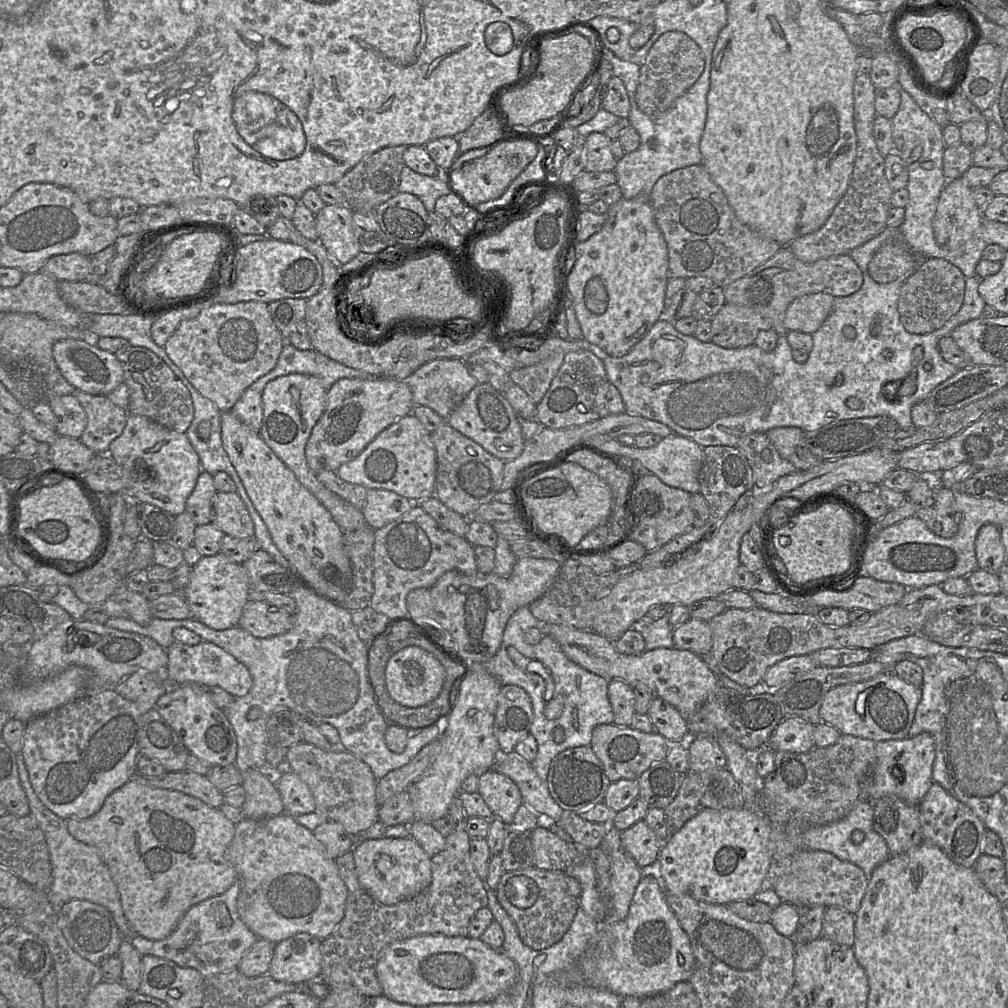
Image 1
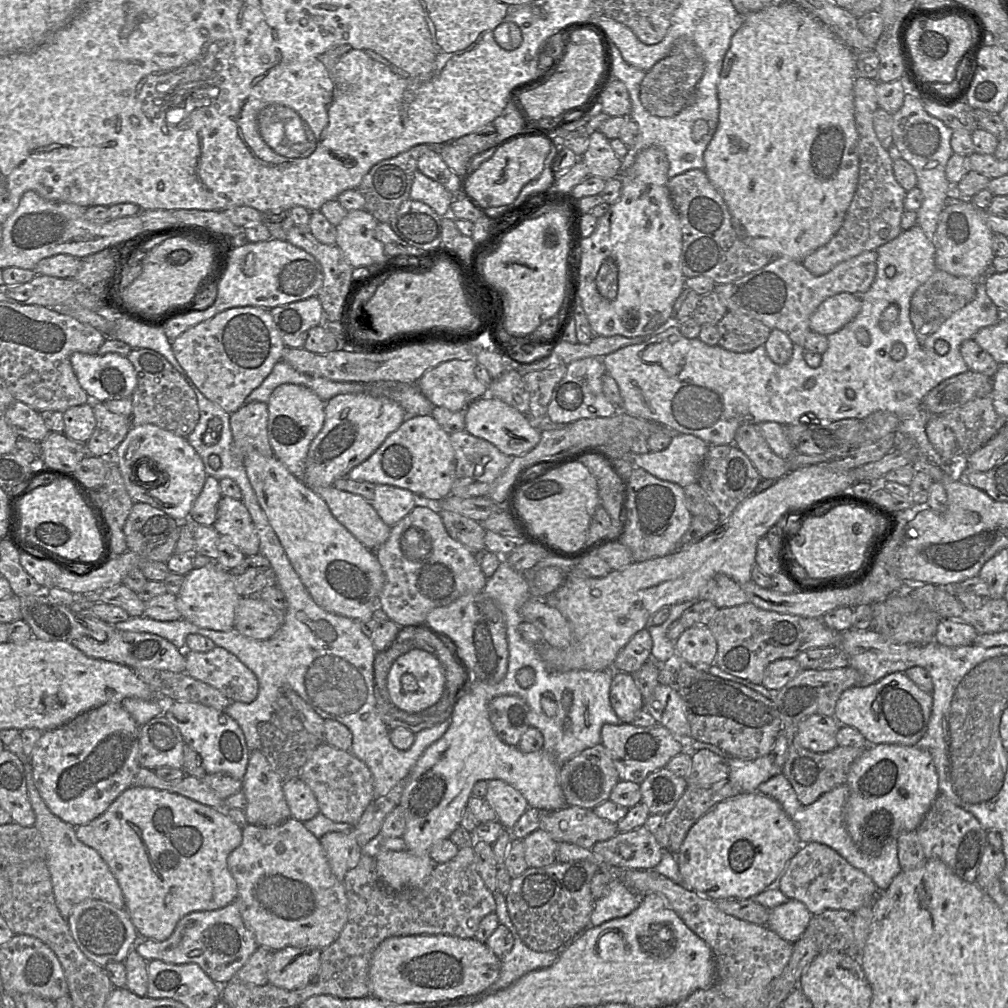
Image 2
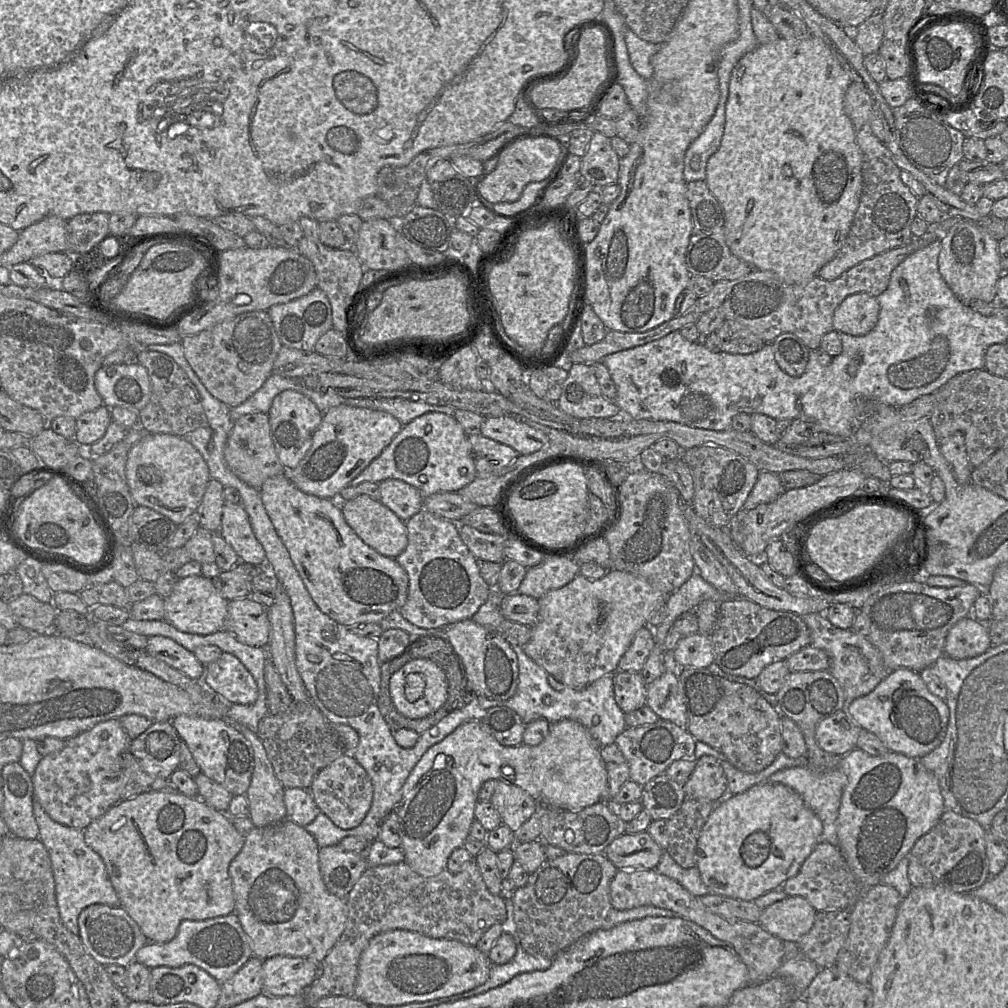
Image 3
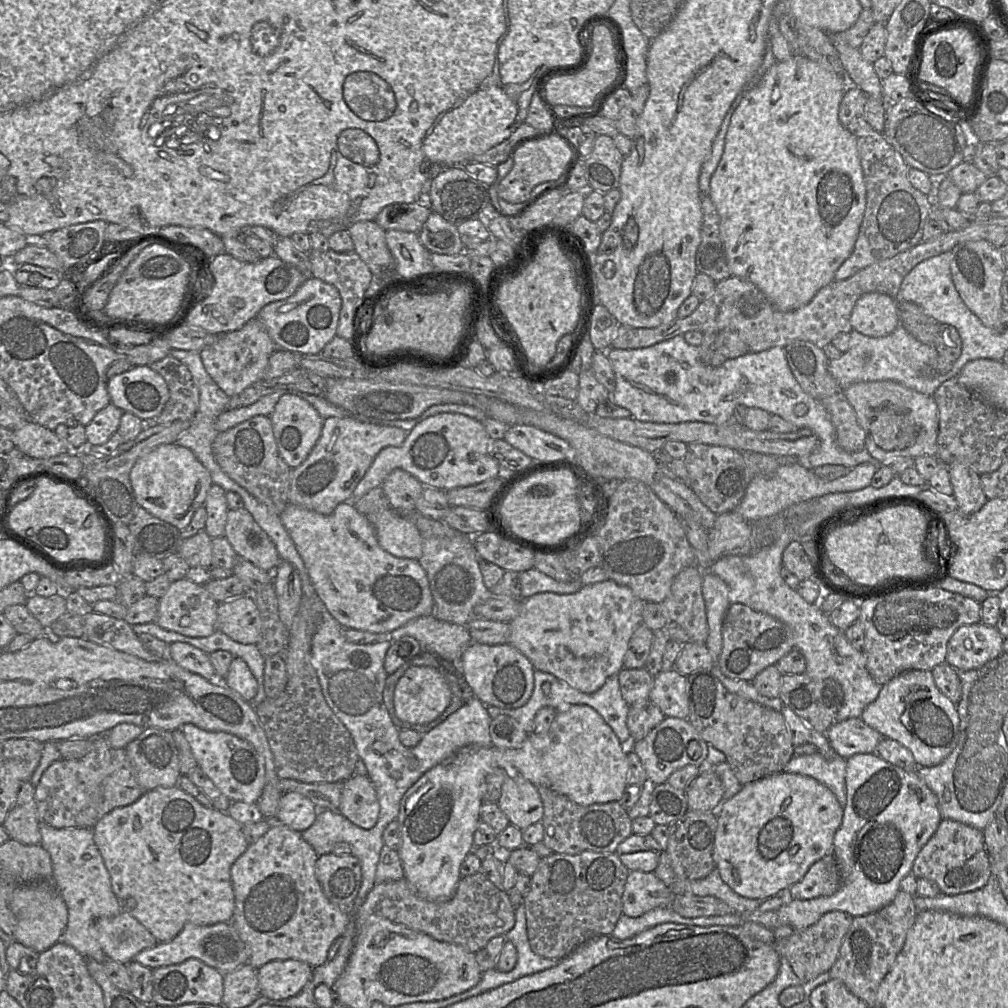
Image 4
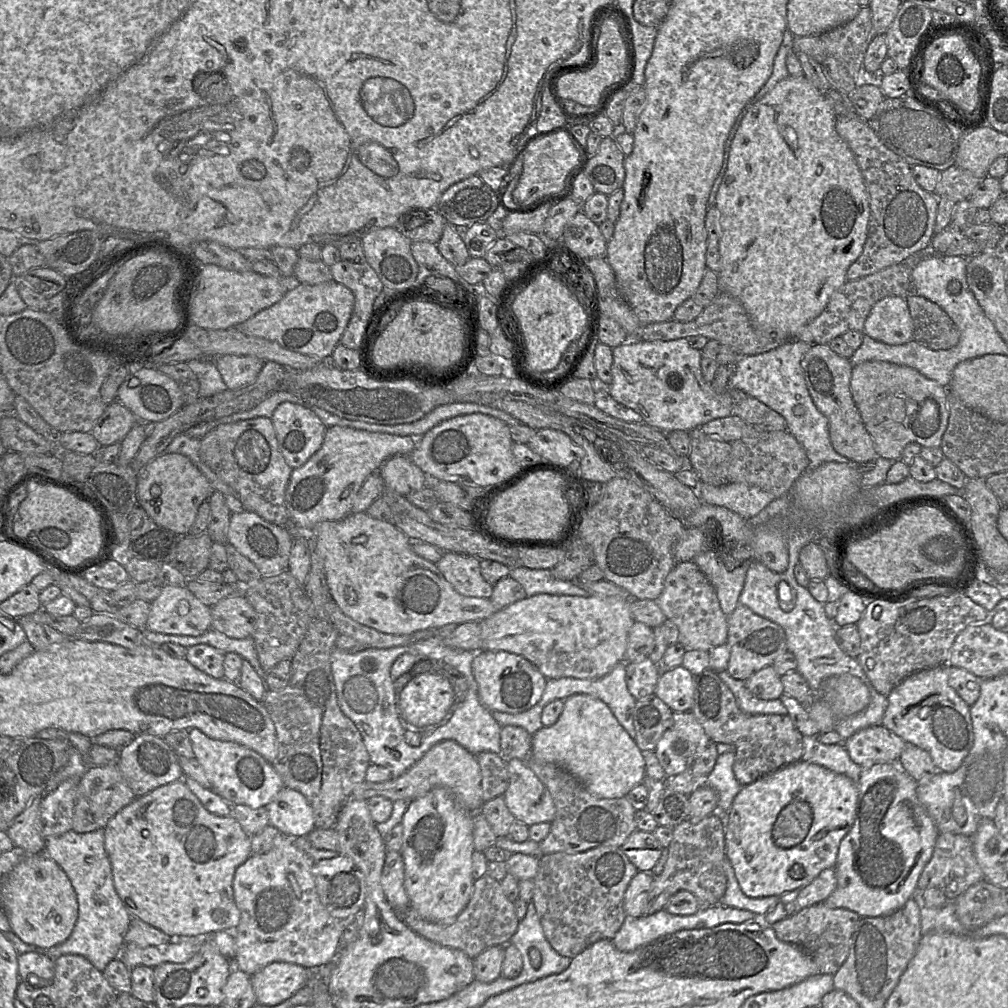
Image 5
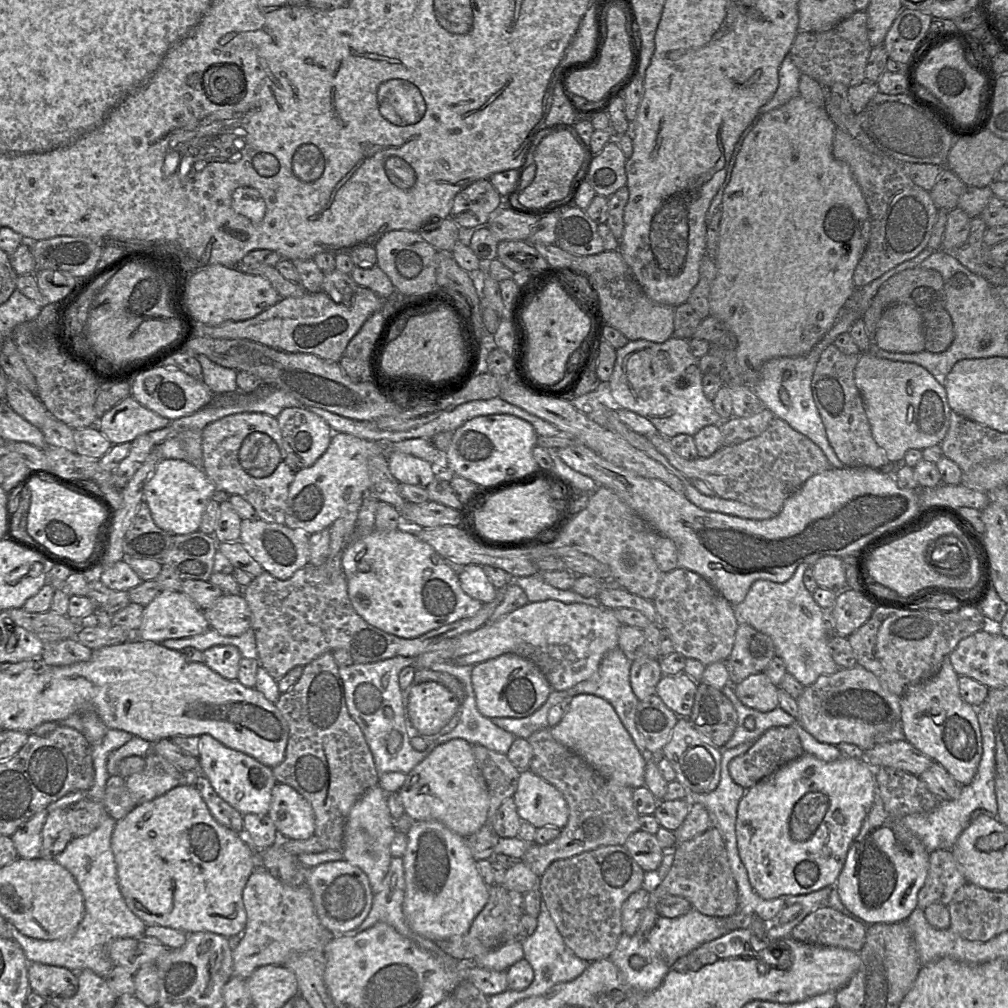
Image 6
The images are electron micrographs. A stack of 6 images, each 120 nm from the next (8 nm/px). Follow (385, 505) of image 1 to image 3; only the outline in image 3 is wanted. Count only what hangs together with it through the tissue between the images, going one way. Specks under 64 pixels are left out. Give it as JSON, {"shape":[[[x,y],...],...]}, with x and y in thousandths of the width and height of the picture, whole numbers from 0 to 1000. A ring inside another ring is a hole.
{"shape":[[[383,475],[376,479],[377,498],[403,518],[420,505],[418,488],[395,475]]]}

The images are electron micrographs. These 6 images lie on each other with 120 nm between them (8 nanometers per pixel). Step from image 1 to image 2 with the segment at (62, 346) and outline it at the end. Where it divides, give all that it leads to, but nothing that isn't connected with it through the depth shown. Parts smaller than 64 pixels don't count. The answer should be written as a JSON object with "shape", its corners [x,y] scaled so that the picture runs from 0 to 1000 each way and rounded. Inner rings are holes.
{"shape":[[[74,349],[69,360],[90,398],[130,395],[136,383],[134,366],[126,353]]]}

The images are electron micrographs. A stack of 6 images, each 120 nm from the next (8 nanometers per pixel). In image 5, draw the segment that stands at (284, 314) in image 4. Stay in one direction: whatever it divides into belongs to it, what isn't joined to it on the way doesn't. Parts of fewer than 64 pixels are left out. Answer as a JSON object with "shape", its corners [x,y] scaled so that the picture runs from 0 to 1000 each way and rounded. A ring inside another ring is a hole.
{"shape":[[[331,278],[313,283],[298,281],[288,285],[275,301],[232,324],[242,331],[272,338],[281,345],[326,357],[348,315],[351,301],[349,289]]]}

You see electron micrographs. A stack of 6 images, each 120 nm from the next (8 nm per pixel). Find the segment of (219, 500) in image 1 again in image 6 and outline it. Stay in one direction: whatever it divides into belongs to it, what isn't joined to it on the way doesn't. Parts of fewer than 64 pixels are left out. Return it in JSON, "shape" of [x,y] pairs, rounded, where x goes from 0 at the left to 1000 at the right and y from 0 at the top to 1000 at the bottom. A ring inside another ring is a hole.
{"shape":[[[259,515],[240,516],[237,538],[246,550],[270,571],[285,575],[292,567],[307,560],[307,530],[283,520],[266,519]]]}

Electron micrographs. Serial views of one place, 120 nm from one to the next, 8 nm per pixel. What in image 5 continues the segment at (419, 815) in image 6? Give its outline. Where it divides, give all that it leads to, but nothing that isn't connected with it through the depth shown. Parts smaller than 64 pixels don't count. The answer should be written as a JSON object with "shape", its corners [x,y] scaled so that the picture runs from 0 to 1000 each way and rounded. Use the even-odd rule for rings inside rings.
{"shape":[[[441,734],[431,739],[408,762],[395,772],[382,776],[361,775],[347,788],[345,794],[364,794],[367,791],[379,790],[388,795],[409,795],[424,788],[433,781],[446,784],[455,798],[464,806],[475,806],[480,795],[478,792],[477,766],[472,750],[467,748],[450,734]]]}

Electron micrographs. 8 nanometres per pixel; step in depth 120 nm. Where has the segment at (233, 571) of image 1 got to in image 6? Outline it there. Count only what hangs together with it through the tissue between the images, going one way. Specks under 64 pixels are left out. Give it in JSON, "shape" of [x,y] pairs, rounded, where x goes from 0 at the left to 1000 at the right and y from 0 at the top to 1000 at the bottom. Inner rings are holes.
{"shape":[[[160,586],[145,602],[141,610],[141,618],[136,626],[136,633],[154,638],[168,634],[188,633],[201,629],[207,624],[202,605],[180,586]]]}

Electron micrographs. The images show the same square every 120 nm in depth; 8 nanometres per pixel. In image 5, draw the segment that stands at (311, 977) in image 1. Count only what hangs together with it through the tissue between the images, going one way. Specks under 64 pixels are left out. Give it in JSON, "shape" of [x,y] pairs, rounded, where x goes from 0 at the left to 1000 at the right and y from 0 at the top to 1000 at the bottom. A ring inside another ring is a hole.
{"shape":[[[269,955],[251,968],[249,976],[256,996],[273,998],[290,989],[305,974],[308,963],[290,955]]]}

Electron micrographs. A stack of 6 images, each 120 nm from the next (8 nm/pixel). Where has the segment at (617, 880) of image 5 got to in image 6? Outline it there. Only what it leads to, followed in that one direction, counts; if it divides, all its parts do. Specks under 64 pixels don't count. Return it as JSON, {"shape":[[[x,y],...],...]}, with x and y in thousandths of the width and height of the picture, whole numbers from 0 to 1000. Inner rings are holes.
{"shape":[[[619,838],[596,839],[566,851],[552,853],[535,872],[534,883],[561,937],[582,954],[603,950],[618,926],[617,899],[623,890],[644,876],[643,867],[630,855]]]}

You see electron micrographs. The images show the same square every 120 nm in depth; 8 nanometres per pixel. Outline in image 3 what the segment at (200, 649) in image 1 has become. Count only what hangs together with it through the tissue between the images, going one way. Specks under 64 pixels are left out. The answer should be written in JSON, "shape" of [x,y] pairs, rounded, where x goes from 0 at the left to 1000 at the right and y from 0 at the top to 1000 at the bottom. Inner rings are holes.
{"shape":[[[224,647],[202,662],[200,677],[210,688],[227,699],[249,699],[256,691],[256,682],[249,668],[236,653]]]}

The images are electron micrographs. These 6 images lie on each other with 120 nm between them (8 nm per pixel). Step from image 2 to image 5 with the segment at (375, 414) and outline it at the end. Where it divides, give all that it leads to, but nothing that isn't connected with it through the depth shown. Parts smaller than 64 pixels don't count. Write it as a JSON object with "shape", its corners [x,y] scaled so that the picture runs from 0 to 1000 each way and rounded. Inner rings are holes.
{"shape":[[[328,423],[324,424],[316,446],[297,464],[291,465],[284,485],[287,519],[297,526],[309,527],[320,517],[336,517],[349,508],[349,502],[361,477],[391,451],[405,451],[414,436],[385,430]]]}

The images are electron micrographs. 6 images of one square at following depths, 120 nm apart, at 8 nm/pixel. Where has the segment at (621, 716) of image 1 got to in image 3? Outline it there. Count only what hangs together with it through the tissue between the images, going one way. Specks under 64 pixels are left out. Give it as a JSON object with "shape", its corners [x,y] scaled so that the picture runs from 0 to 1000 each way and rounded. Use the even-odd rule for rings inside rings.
{"shape":[[[612,666],[608,677],[610,695],[619,708],[641,699],[642,680],[635,667]]]}

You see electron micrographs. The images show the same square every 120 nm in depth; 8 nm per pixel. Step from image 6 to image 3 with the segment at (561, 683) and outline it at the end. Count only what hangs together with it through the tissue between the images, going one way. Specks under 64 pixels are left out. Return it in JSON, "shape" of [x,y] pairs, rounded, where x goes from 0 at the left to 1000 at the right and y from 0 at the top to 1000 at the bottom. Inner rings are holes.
{"shape":[[[603,564],[593,575],[573,569],[563,580],[544,586],[534,594],[534,615],[527,622],[526,635],[518,643],[544,670],[562,682],[577,685],[597,671],[614,666],[613,658],[630,629],[643,620],[645,610],[653,601],[660,598],[661,594],[662,590],[650,584],[642,575],[624,567]]]}

